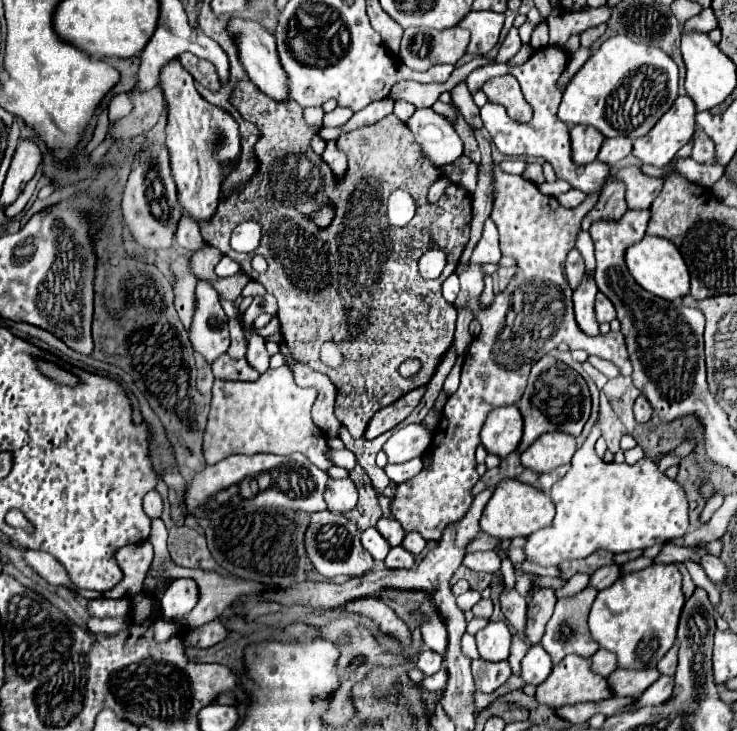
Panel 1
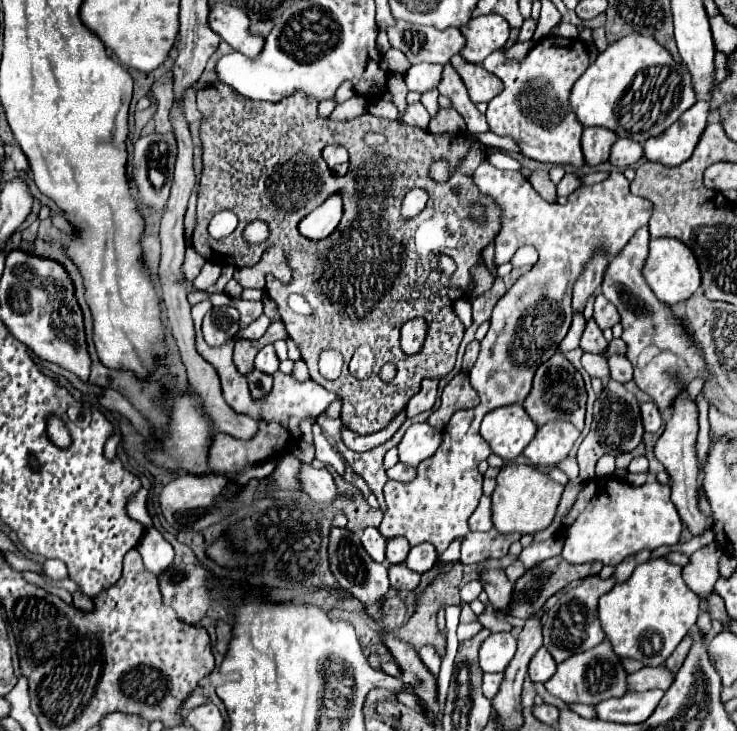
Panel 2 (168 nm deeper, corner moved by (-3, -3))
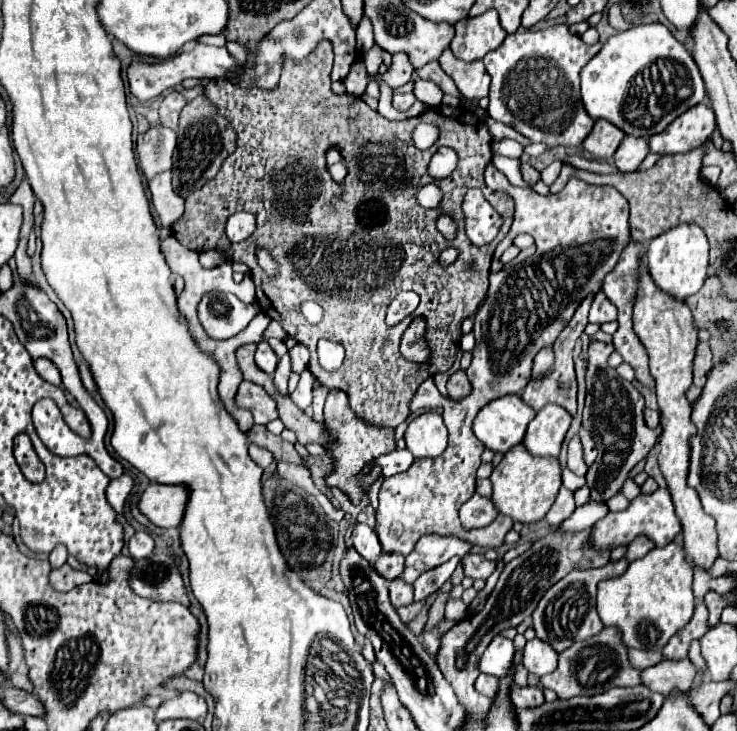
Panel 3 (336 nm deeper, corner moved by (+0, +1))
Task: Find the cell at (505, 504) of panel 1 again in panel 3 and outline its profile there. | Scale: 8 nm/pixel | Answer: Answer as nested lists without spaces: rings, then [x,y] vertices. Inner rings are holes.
[[[514,445],[498,463],[498,467],[494,467],[492,471],[492,477],[490,477],[494,485],[492,501],[502,515],[508,515],[520,523],[536,523],[544,519],[544,515],[548,513],[548,509],[552,507],[558,495],[558,489],[562,487],[560,473],[562,469],[558,459],[536,457],[536,455],[530,455],[530,451],[526,451],[524,445]]]

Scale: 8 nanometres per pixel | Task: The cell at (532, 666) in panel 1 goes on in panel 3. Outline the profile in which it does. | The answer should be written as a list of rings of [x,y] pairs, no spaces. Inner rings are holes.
[[[532,639],[526,643],[526,647],[522,651],[522,661],[524,661],[524,667],[528,669],[528,673],[542,677],[556,669],[558,653],[548,643],[544,643],[540,639]]]

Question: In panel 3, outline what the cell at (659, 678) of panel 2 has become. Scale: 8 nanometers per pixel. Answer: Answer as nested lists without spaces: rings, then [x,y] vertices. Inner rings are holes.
[[[690,659],[682,661],[662,661],[654,667],[642,671],[642,683],[652,691],[668,697],[674,691],[688,691],[692,687],[696,675],[696,667]]]

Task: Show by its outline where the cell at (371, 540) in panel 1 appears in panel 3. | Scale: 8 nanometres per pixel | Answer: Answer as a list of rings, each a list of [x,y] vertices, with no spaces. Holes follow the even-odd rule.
[[[356,523],[354,525],[352,541],[354,541],[354,549],[368,561],[376,559],[382,553],[382,547],[380,547],[376,531],[366,523]]]

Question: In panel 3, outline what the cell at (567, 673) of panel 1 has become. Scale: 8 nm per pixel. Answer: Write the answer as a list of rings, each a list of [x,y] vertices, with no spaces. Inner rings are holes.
[[[604,627],[598,635],[572,643],[560,653],[558,667],[554,673],[542,675],[540,683],[544,689],[552,689],[560,699],[576,695],[598,695],[612,687],[634,687],[642,683],[640,669],[634,669],[628,661],[628,647],[622,643],[622,633],[616,627]]]

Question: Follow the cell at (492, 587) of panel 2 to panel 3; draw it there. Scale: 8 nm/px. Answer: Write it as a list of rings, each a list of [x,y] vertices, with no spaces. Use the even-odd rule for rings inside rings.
[[[468,553],[460,559],[460,565],[464,567],[464,575],[472,579],[488,579],[496,569],[496,561],[488,561],[480,553]]]

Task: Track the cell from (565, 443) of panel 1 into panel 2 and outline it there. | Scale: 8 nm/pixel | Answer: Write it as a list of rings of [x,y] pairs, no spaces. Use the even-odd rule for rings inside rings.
[[[549,421],[545,427],[537,429],[537,435],[525,447],[523,455],[533,467],[555,467],[569,455],[577,437],[579,431],[571,423]]]

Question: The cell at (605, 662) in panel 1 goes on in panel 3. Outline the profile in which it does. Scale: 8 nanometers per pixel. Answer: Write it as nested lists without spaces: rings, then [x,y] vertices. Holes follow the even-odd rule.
[[[630,649],[630,663],[636,669],[646,669],[656,663],[664,661],[664,655],[660,651],[640,651],[640,649]]]

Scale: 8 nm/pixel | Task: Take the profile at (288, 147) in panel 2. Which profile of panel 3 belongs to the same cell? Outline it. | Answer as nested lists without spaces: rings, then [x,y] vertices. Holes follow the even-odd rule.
[[[330,41],[318,43],[318,47],[302,61],[298,63],[286,63],[282,65],[282,75],[278,81],[278,87],[274,91],[240,91],[240,87],[232,85],[226,79],[214,79],[206,85],[204,95],[222,111],[222,115],[232,121],[236,133],[238,133],[238,147],[236,151],[224,161],[222,169],[218,171],[216,179],[208,181],[202,189],[190,193],[186,197],[186,209],[184,215],[174,223],[172,235],[188,249],[194,251],[206,251],[206,249],[220,249],[228,261],[240,261],[250,267],[252,279],[256,283],[256,297],[262,313],[270,315],[270,319],[276,319],[282,329],[294,337],[298,343],[304,343],[310,353],[310,371],[312,375],[328,389],[340,389],[348,395],[350,407],[358,417],[362,417],[368,423],[374,425],[386,425],[396,427],[410,415],[410,401],[416,393],[416,389],[432,375],[446,373],[458,353],[458,343],[462,333],[458,327],[462,325],[462,319],[472,317],[486,297],[488,291],[488,275],[490,275],[490,261],[492,253],[496,249],[496,243],[504,239],[504,235],[510,231],[512,215],[514,215],[514,201],[510,195],[502,191],[490,191],[484,185],[484,169],[492,161],[492,137],[488,133],[484,119],[478,119],[476,115],[470,115],[464,107],[430,107],[422,115],[406,121],[388,121],[380,113],[372,111],[360,97],[354,95],[334,95],[330,89],[330,71],[332,71],[332,45]],[[354,107],[354,117],[350,115],[350,109]],[[432,121],[440,127],[440,145],[448,145],[458,155],[458,165],[452,173],[452,177],[446,179],[434,179],[428,173],[428,163],[436,151],[436,147],[428,151],[420,151],[412,143],[412,129],[422,123]],[[330,147],[336,147],[346,165],[348,175],[344,181],[344,187],[332,181],[328,169],[326,169],[326,151]],[[436,183],[444,191],[444,211],[448,211],[458,225],[464,225],[462,215],[462,201],[468,189],[478,187],[482,189],[486,201],[498,211],[502,217],[502,227],[496,237],[496,241],[476,247],[476,245],[462,245],[466,243],[466,235],[460,231],[458,241],[452,243],[452,247],[458,249],[458,259],[450,267],[442,267],[438,263],[440,253],[446,249],[446,239],[436,231],[436,211],[422,209],[416,201],[416,191],[422,185]],[[342,193],[346,193],[342,199],[338,199]],[[238,209],[250,211],[256,215],[256,231],[250,239],[242,243],[230,243],[224,235],[226,219],[236,213]],[[256,247],[268,247],[274,255],[274,259],[280,265],[280,277],[270,279],[262,273],[262,269],[256,263]],[[474,265],[472,271],[466,267]],[[400,291],[416,291],[420,295],[418,309],[408,315],[402,323],[396,327],[386,327],[386,309],[390,301]],[[302,301],[316,301],[324,309],[322,323],[310,325],[300,305]],[[416,319],[426,319],[426,341],[430,349],[434,351],[434,359],[420,365],[414,361],[408,361],[400,353],[400,339],[406,327]],[[324,337],[328,341],[336,341],[346,349],[344,363],[338,371],[328,373],[320,367],[316,357],[316,343]]]

